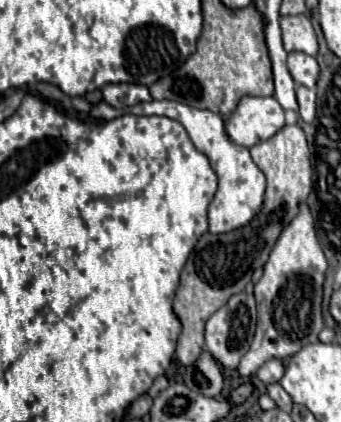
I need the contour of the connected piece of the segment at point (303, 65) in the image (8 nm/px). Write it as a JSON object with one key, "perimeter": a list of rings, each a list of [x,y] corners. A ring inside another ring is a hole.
{"perimeter":[[[288,53],[288,69],[292,73],[292,79],[298,85],[304,85],[308,89],[316,87],[316,79],[320,77],[320,67],[316,57],[304,55],[304,53]]]}

